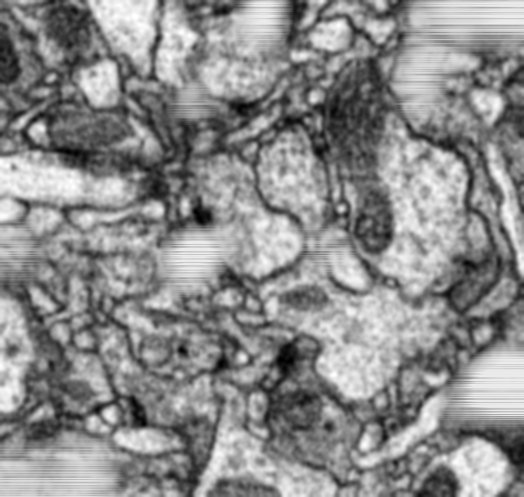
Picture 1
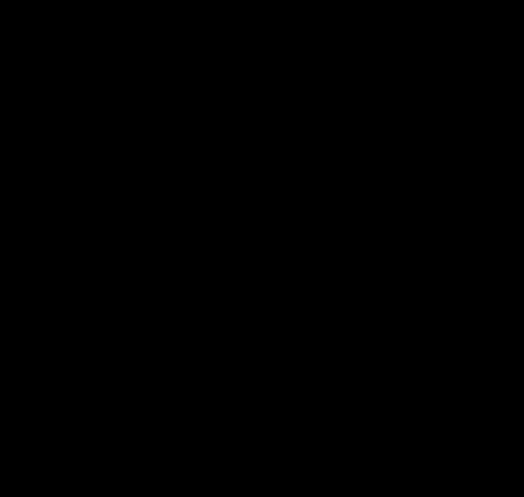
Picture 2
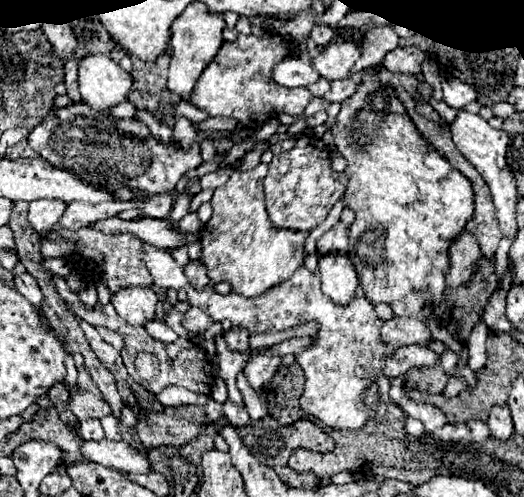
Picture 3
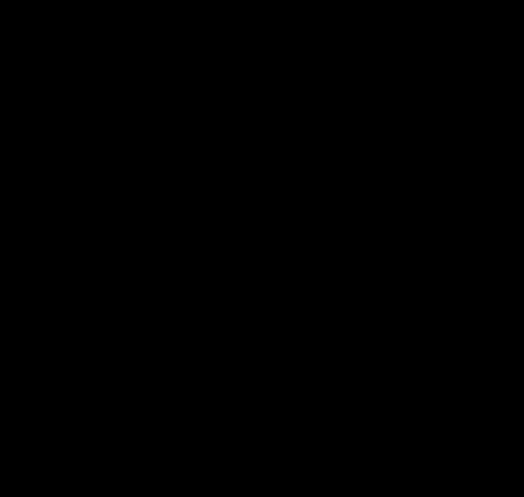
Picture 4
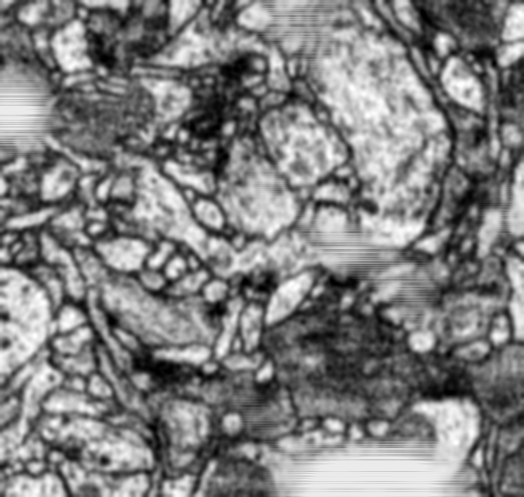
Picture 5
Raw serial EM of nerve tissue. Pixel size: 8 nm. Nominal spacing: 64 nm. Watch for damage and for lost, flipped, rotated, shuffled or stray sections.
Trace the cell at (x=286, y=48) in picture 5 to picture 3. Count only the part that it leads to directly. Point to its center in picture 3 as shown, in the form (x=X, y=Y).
(x=342, y=90)

